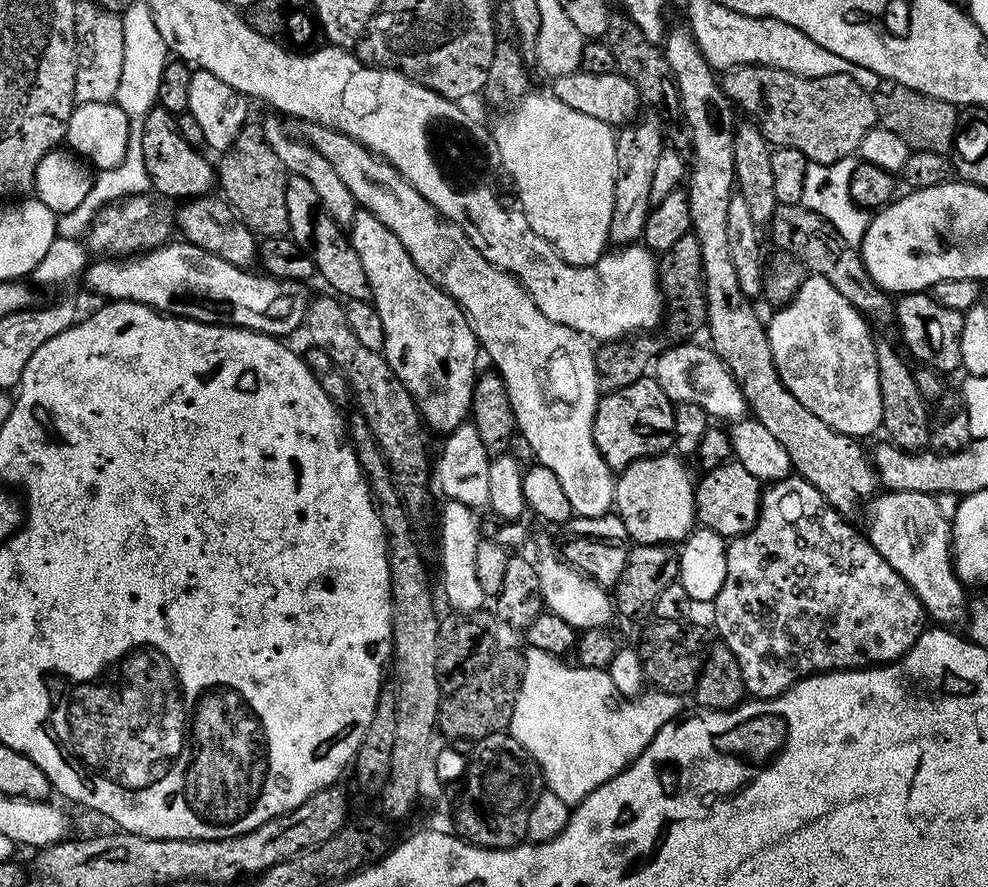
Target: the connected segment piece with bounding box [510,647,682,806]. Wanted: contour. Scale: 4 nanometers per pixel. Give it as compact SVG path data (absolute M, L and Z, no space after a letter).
M529 647L523 653L524 667L520 677L520 690L516 694L516 705L512 711L510 735L532 755L540 768L547 791L553 792L569 806L575 806L593 792L602 782L614 778L632 764L650 746L654 734L666 726L666 722L681 715L681 697L670 696L655 690L629 698L621 696L614 682L603 668L582 668L568 664L559 656L552 656L541 649Z

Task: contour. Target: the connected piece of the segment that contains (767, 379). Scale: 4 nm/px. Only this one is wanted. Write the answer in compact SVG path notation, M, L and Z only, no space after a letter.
M681 26L681 28L667 29L666 35L662 41L662 51L666 62L670 66L672 71L672 78L676 81L676 89L680 95L680 107L678 109L679 115L684 116L683 127L686 129L688 138L690 141L690 157L692 156L692 162L690 158L690 171L686 176L686 191L688 194L688 201L690 202L690 222L692 223L691 235L698 238L698 246L702 250L702 270L704 271L704 297L706 298L706 310L708 311L708 318L706 321L706 333L712 341L710 341L710 347L713 352L716 353L717 358L721 360L725 366L727 366L729 372L731 372L732 377L735 378L736 384L742 390L744 395L744 403L746 405L747 411L761 423L762 426L766 426L766 429L770 430L772 437L775 441L786 450L789 454L790 462L794 469L795 475L801 476L806 482L810 482L810 486L814 486L818 490L818 494L822 494L822 498L828 503L832 508L835 508L837 512L841 514L849 514L856 507L863 505L865 501L869 499L877 491L878 479L877 473L873 464L873 461L869 458L869 455L864 454L863 450L860 449L861 441L859 439L842 434L838 430L834 430L830 426L826 426L826 422L822 422L822 418L818 418L818 414L814 414L810 410L806 410L806 406L802 406L802 402L798 402L798 398L794 398L794 394L790 394L790 390L786 390L786 386L782 382L782 378L778 374L778 370L774 366L774 358L772 357L772 351L770 350L770 342L768 341L768 329L766 327L765 321L762 319L760 321L760 316L756 313L756 308L753 301L746 295L742 294L742 288L738 286L738 273L734 271L734 262L730 262L730 245L728 239L726 238L726 214L730 211L730 202L732 201L734 195L734 189L736 186L736 175L734 174L734 138L736 137L736 129L738 127L738 119L732 113L734 111L733 103L728 99L727 93L721 87L721 81L718 79L717 73L708 65L706 58L701 54L700 48L696 45L696 40L692 37L692 29L687 26Z

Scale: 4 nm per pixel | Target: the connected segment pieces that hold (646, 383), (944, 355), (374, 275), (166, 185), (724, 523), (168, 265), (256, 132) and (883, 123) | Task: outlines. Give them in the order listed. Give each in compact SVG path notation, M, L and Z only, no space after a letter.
M646 374L638 382L630 382L630 386L601 395L592 423L594 446L598 446L606 466L619 474L626 466L647 456L663 456L673 447L675 413L674 402L666 398L666 390Z
M927 291L905 292L895 301L894 324L900 327L900 336L904 339L903 347L908 347L907 355L917 365L931 368L937 374L957 371L962 358L963 315L946 306L942 306Z
M363 210L357 211L355 220L350 225L352 249L362 258L362 270L366 270L366 282L370 282L372 295L370 302L378 310L378 318L382 318L384 331L383 353L390 370L398 374L398 382L406 386L412 396L416 408L420 411L423 423L428 424L439 434L454 431L457 426L469 419L472 411L472 391L476 385L478 369L476 359L481 359L482 349L476 343L476 335L466 318L466 314L456 304L450 294L446 294L406 254L406 246L398 242L398 238L374 214Z
M153 106L138 124L142 158L146 162L148 183L175 202L207 196L214 188L214 164L200 153L201 149L186 142L178 130L176 116L165 108Z
M735 458L728 461L727 464L718 466L714 470L703 473L694 484L696 494L696 518L699 527L714 530L714 534L725 538L734 536L745 536L756 524L756 515L760 513L760 494L762 491L762 482L759 478L750 474Z
M179 243L161 244L159 248L152 248L135 256L93 259L86 269L88 284L98 295L104 296L100 298L108 302L133 300L170 316L182 316L185 320L249 328L251 332L264 332L277 338L288 338L299 324L301 327L305 323L310 296L309 293L304 293L303 283L295 280L275 280L272 276L234 266L193 244Z
M246 126L219 160L219 191L228 205L244 219L246 226L260 238L285 235L288 231L286 182L290 173L282 166L278 154L270 150L263 131L259 127Z
M881 79L874 97L879 127L890 130L890 134L898 134L898 138L902 138L902 142L906 142L911 151L930 150L934 154L943 156L951 153L956 142L958 127L957 105L886 79Z

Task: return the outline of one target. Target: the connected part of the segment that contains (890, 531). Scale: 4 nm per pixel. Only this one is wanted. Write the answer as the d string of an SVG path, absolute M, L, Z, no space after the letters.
M881 491L867 501L868 541L894 570L911 586L922 602L925 613L937 625L956 626L965 619L969 597L964 597L965 585L956 574L952 559L952 525L942 518L934 495L922 492Z

